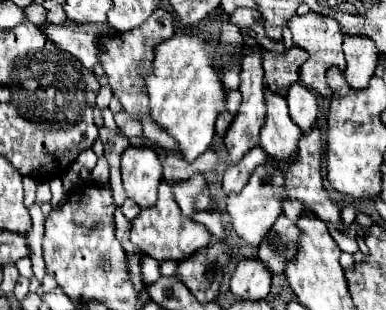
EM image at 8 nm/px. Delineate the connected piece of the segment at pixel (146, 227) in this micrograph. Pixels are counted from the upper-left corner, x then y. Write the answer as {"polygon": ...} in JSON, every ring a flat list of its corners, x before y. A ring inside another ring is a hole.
{"polygon":[[161,182,159,186,159,198,157,204,141,210,141,214,131,222,131,242,147,256,155,258,157,262,163,260,175,260,181,262,183,258,189,258,191,254,199,252,203,246,211,242,211,234,205,226,193,222,191,218,183,218,175,198,173,198,173,184]]}

